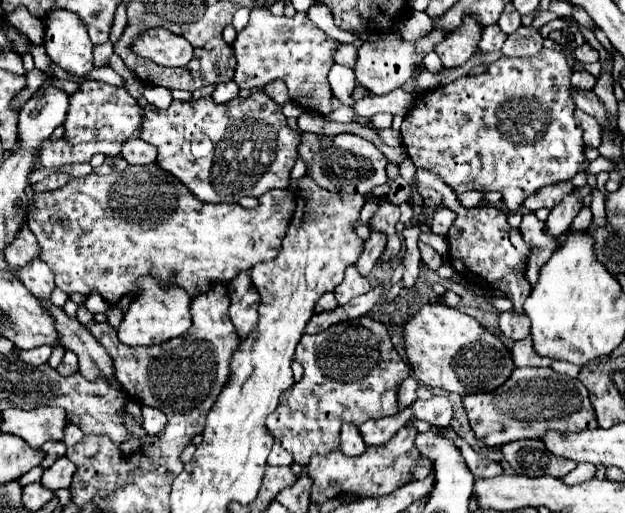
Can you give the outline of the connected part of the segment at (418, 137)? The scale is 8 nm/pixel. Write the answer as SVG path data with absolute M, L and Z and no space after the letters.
M542 49L530 59L502 57L488 65L486 73L462 77L448 85L424 93L404 117L402 141L416 167L432 169L454 193L498 191L508 211L520 209L524 199L560 181L570 181L588 165L584 141L574 121L574 99L570 95L572 71L566 57L552 49Z

